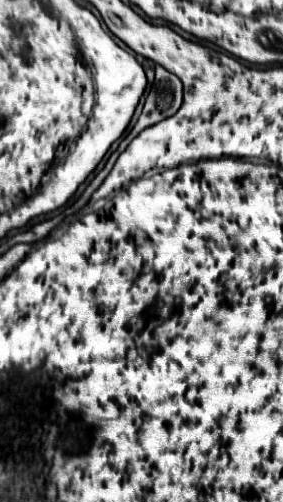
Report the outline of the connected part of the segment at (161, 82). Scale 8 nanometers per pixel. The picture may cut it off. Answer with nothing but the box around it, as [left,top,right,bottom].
[131,66,183,136]

